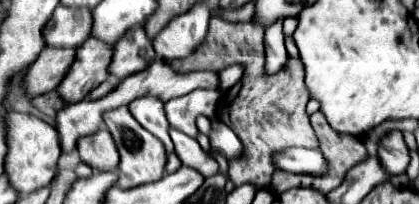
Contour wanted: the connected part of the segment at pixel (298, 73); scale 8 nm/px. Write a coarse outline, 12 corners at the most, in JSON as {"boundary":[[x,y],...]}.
{"boundary":[[211,16],[175,72],[245,74],[219,118],[245,156],[235,186],[271,182],[273,154],[317,148],[301,60],[265,72],[265,26]]}

